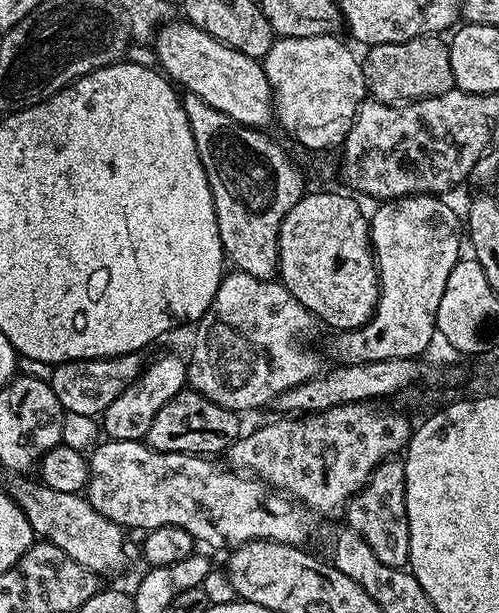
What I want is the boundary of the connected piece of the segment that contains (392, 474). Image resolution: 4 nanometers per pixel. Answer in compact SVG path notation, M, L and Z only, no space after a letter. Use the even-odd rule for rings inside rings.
M400 458L383 460L372 472L366 486L348 501L346 509L347 527L358 533L374 550L378 562L386 566L407 569L410 558L410 522L406 514L406 470Z

